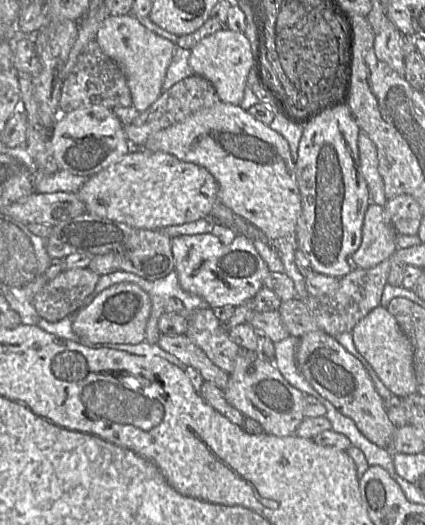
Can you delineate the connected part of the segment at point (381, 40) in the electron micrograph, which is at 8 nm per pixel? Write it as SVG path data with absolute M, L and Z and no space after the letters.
M386 20L386 25L375 33L374 48L377 57L387 63L394 71L404 77L405 62L402 52L403 34L395 27L392 21Z

